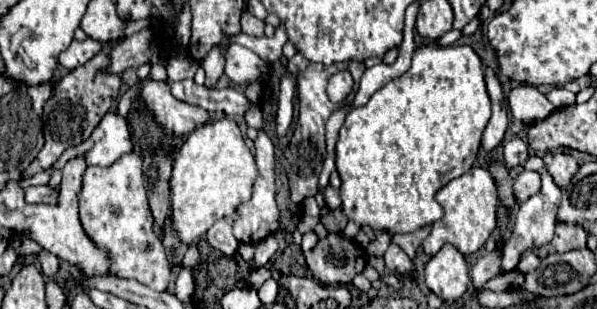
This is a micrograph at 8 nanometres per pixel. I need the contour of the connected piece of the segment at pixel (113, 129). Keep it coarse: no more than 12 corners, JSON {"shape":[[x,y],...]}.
{"shape":[[109,112],[89,140],[53,164],[49,188],[59,188],[63,164],[111,166],[133,150],[125,118]]}

